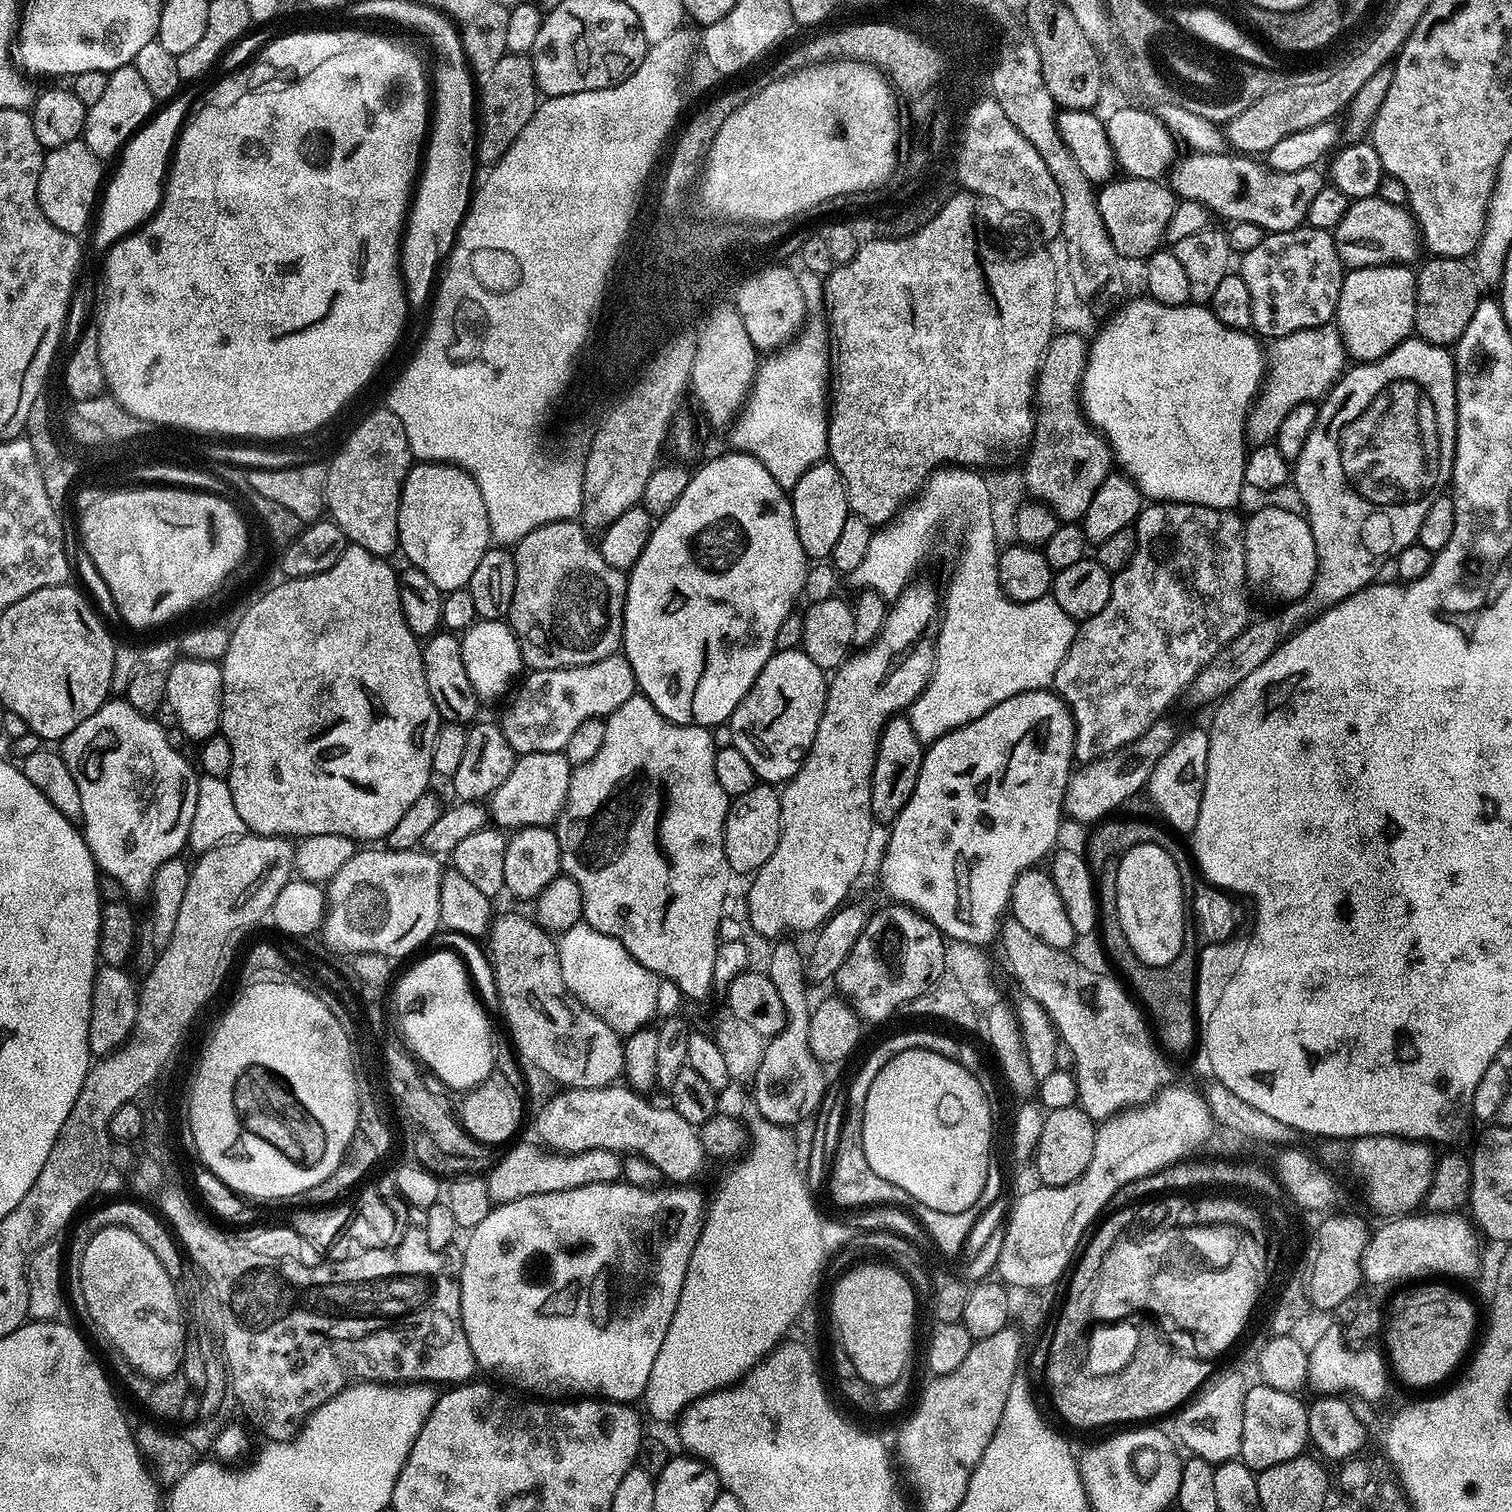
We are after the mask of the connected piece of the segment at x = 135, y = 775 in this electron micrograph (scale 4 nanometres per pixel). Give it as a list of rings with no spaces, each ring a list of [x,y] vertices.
[[[124,698],[105,700],[97,712],[86,718],[86,722],[65,736],[62,755],[66,766],[70,766],[70,774],[74,774],[74,783],[78,785],[78,794],[82,798],[80,820],[84,841],[96,859],[97,869],[105,877],[108,875],[108,878],[122,882],[129,897],[144,896],[152,887],[158,868],[185,851],[198,803],[197,769],[194,764],[192,769],[191,762],[168,741],[156,718],[139,712]]]

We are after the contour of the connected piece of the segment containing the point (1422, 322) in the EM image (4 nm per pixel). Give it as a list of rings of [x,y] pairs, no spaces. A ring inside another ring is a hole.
[[[1432,256],[1416,272],[1416,326],[1419,339],[1441,346],[1455,345],[1470,326],[1474,310],[1482,299],[1481,281],[1467,259],[1455,256]]]

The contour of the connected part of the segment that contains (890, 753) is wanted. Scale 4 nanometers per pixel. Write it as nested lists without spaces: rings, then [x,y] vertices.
[[[897,714],[884,723],[884,728],[880,731],[870,786],[870,806],[872,815],[877,821],[895,820],[902,806],[906,806],[910,794],[914,794],[914,786],[922,770],[925,751],[925,745],[918,738],[918,734],[914,734],[914,726],[908,721],[907,715]]]

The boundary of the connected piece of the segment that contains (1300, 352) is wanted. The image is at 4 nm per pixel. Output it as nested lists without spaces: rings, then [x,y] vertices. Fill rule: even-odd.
[[[1335,323],[1277,336],[1271,344],[1272,352],[1270,348],[1266,356],[1266,383],[1249,408],[1248,421],[1244,423],[1244,435],[1252,446],[1273,443],[1286,414],[1299,404],[1310,404],[1327,396],[1346,368],[1344,343]]]

